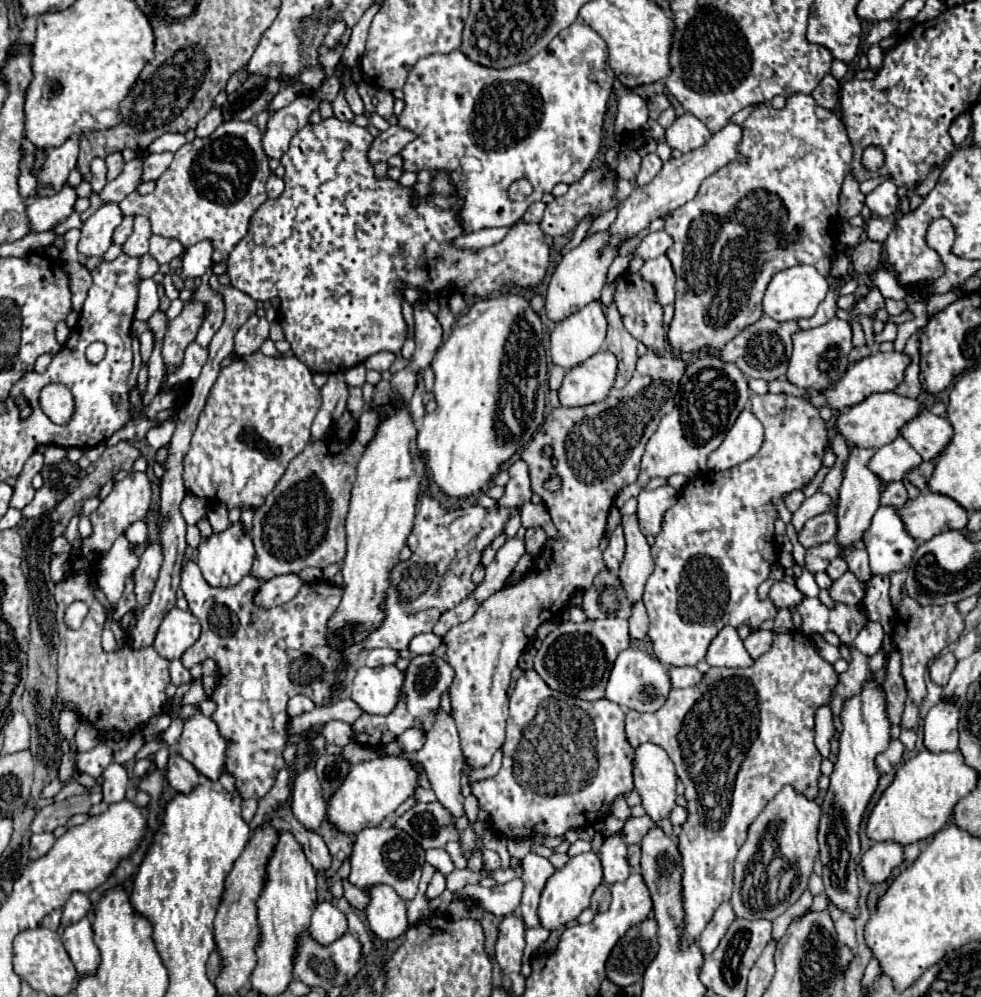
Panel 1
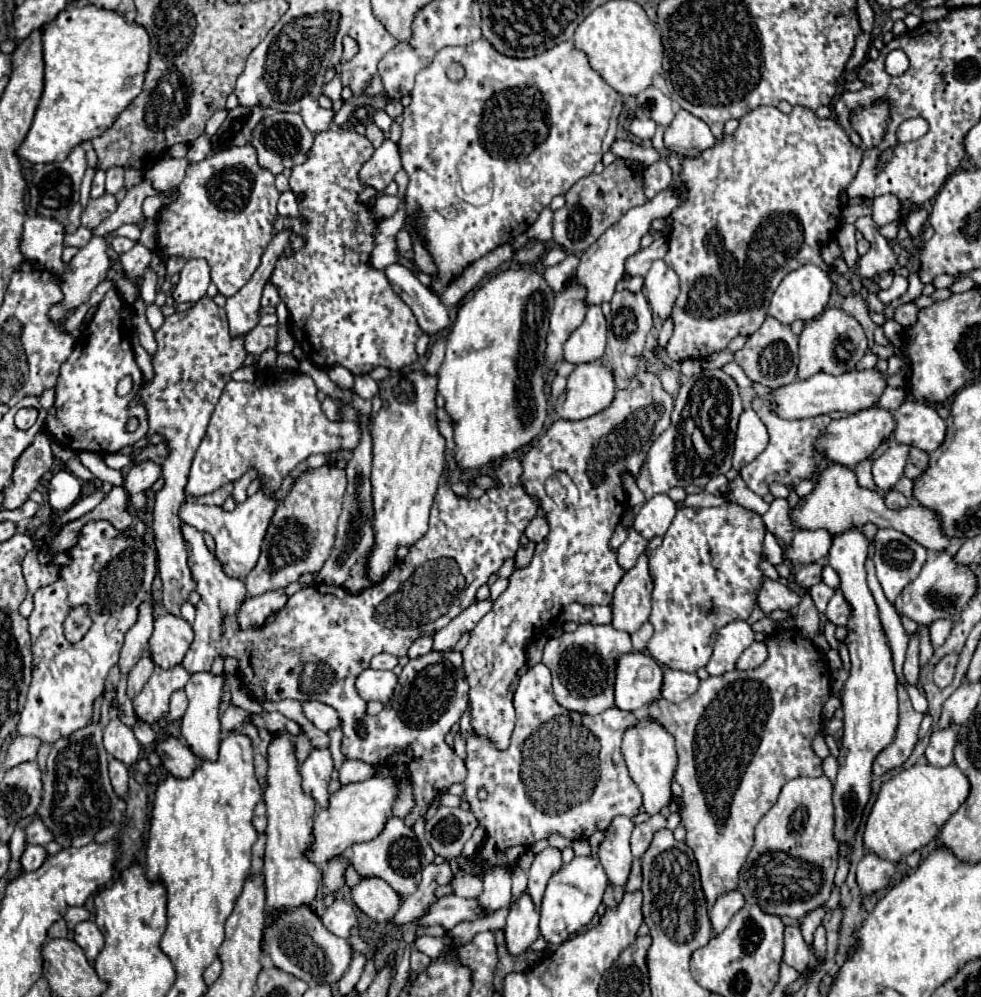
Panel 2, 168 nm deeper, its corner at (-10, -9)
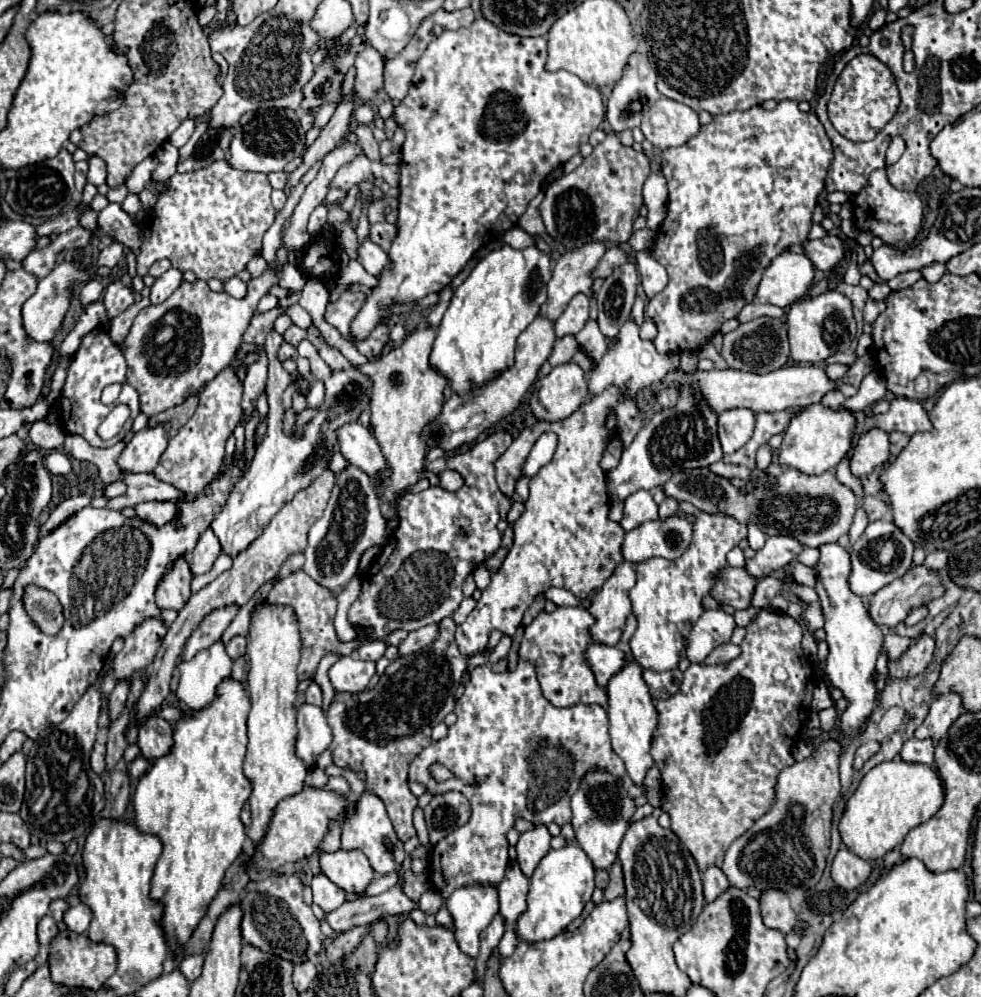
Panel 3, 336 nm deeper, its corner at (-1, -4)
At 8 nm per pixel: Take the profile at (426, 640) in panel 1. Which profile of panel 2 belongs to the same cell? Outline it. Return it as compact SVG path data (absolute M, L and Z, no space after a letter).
M423 636L423 638L419 638L419 640L415 640L413 644L411 644L411 648L409 648L409 658L419 658L419 656L425 656L425 654L429 654L433 650L433 638L431 636Z

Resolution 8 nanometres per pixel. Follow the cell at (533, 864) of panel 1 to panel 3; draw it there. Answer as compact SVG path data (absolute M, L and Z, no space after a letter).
M534 825L534 829L520 833L516 851L518 851L518 863L526 877L532 875L534 867L540 863L540 859L550 851L550 839L546 825Z

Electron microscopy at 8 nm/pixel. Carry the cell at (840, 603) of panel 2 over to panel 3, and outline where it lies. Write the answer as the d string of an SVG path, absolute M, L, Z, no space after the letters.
M818 603L814 605L808 605L802 613L802 623L806 623L808 631L814 633L816 629L820 629L824 625L824 619L822 619L822 609L818 607Z

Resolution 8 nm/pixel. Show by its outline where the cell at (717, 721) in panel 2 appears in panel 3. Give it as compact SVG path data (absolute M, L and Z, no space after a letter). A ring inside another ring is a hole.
M764 607L760 609L758 617L746 625L746 637L740 643L740 655L736 659L732 659L730 663L724 665L712 665L712 667L704 667L704 665L696 665L692 663L686 671L684 671L684 681L680 685L680 691L670 697L670 699L660 699L656 701L656 711L658 711L658 727L652 735L652 745L650 745L650 755L654 759L654 765L660 769L662 773L662 791L664 791L664 803L662 803L662 811L670 815L672 819L672 831L678 835L678 839L688 847L688 851L694 855L700 871L706 871L706 867L710 867L710 863L722 863L728 847L740 837L744 835L758 817L766 815L766 811L770 811L772 803L774 803L774 787L776 787L776 779L778 773L784 767L790 767L794 763L792 757L792 745L799 739L800 729L804 725L804 717L806 711L810 711L810 701L812 701L812 691L816 685L816 675L814 675L814 665L812 661L804 655L802 647L800 647L800 639L802 639L802 627L798 621L794 621L790 615L774 611L772 607ZM776 665L782 665L788 671L788 679L786 683L778 683L772 677L772 671Z

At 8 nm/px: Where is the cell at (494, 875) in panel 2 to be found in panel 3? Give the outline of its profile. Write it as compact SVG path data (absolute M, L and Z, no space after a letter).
M460 887L446 901L446 907L454 919L458 947L466 955L476 957L480 951L478 937L498 913L496 887Z

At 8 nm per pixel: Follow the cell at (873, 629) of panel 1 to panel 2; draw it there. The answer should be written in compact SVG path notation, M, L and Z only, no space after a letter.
M895 528L877 530L877 534L873 538L873 546L875 546L873 562L875 562L875 568L877 568L877 580L879 580L885 596L887 596L887 600L891 604L895 604L895 600L903 592L903 588L909 586L919 576L919 572L921 572L921 568L927 560L927 550Z

